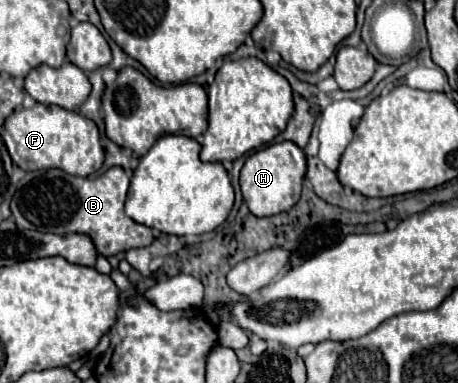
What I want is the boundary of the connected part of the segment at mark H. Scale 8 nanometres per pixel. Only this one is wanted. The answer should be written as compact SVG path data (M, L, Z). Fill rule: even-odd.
M289 141L267 145L261 151L249 155L241 169L241 179L239 179L243 199L249 211L255 217L271 217L289 211L299 201L305 171L307 171L307 159L303 149L299 149L295 143Z

